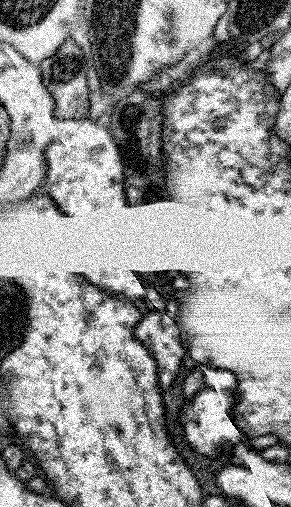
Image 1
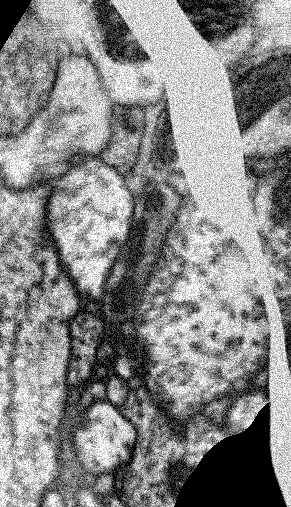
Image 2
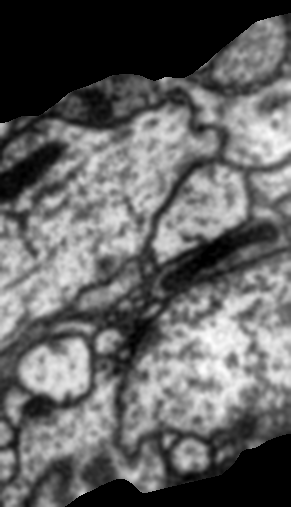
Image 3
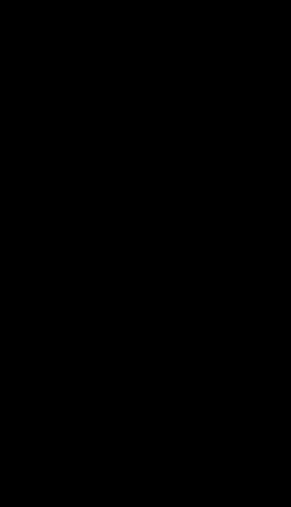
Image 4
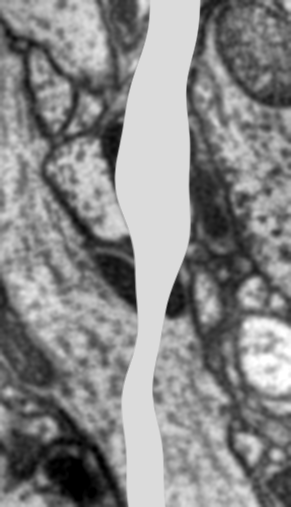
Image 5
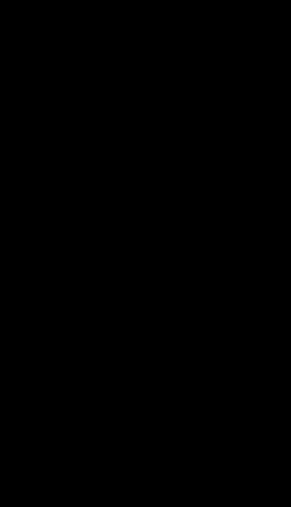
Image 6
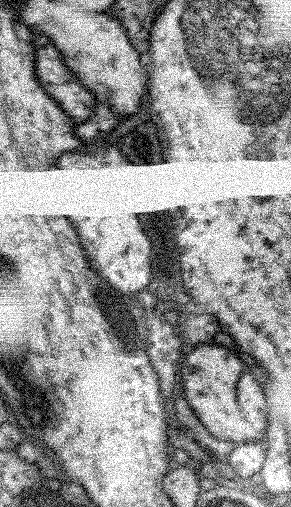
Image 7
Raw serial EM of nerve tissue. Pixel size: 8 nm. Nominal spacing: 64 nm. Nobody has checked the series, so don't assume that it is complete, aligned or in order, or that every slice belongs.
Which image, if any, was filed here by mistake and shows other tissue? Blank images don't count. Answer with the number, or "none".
none

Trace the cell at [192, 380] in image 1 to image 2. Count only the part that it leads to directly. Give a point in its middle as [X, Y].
[97, 392]

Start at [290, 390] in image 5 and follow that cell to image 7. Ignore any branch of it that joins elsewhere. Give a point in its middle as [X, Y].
[227, 398]

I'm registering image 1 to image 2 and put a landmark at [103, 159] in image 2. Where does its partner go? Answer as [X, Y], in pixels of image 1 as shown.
[61, 120]

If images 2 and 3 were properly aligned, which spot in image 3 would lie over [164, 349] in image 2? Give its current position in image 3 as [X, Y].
[169, 344]

